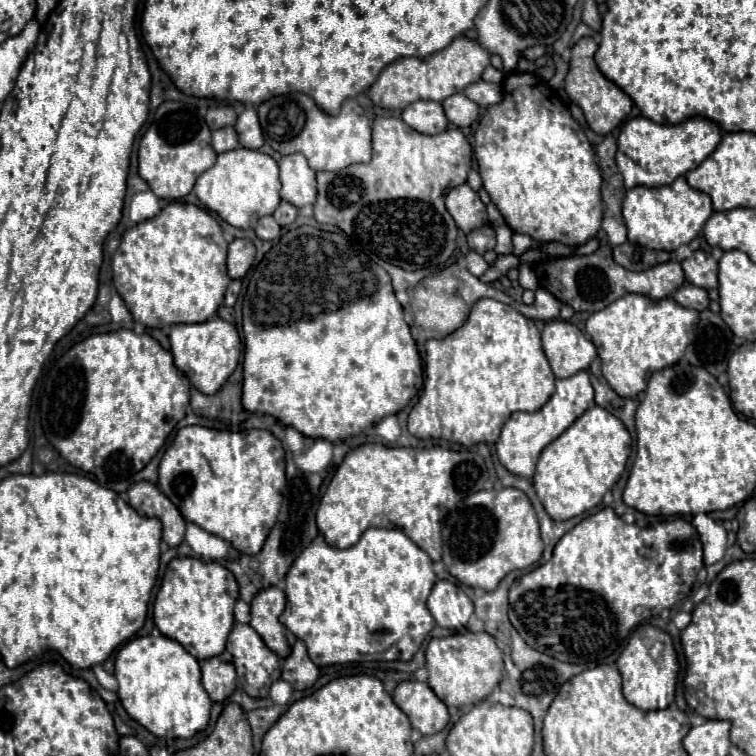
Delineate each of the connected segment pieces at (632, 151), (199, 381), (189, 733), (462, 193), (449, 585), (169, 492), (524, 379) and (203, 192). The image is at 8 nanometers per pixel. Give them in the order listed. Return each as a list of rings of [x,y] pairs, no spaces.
[[[635,117],[623,123],[617,141],[617,167],[625,187],[661,187],[705,161],[719,145],[721,129],[715,121],[705,117],[689,117],[677,125],[659,125],[647,117]]]
[[[211,317],[203,323],[171,325],[169,341],[171,341],[171,353],[175,359],[175,365],[205,395],[213,395],[227,381],[227,377],[233,373],[241,357],[239,333],[233,323],[221,317]]]
[[[145,635],[127,641],[115,655],[115,679],[119,683],[117,695],[129,713],[131,719],[139,721],[145,729],[149,729],[157,737],[193,737],[197,731],[205,729],[211,713],[211,699],[207,691],[201,687],[201,669],[199,661],[189,655],[181,643],[169,639],[165,635]]]
[[[467,183],[453,187],[447,193],[445,203],[447,203],[447,211],[451,213],[451,217],[455,219],[461,231],[469,233],[471,229],[487,225],[485,205]]]
[[[441,579],[431,589],[427,609],[439,627],[461,631],[473,613],[473,603],[453,581]]]
[[[187,425],[175,433],[171,447],[167,447],[159,463],[159,489],[173,501],[185,521],[191,521],[205,531],[231,541],[235,549],[247,555],[261,551],[271,527],[275,525],[283,487],[285,451],[281,441],[267,429],[247,429],[233,433],[201,425]]]
[[[479,299],[457,331],[443,339],[429,339],[425,349],[425,385],[407,421],[409,433],[419,439],[445,439],[467,447],[481,441],[495,443],[513,411],[537,411],[555,391],[555,375],[543,353],[541,333],[533,319],[495,299]]]
[[[237,147],[217,155],[215,165],[197,177],[193,187],[195,195],[211,211],[215,211],[223,221],[239,229],[251,227],[253,221],[261,215],[271,215],[281,201],[279,189],[281,183],[277,161],[267,153],[245,147]]]

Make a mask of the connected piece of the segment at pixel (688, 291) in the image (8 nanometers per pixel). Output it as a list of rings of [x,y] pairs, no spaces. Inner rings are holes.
[[[685,283],[681,285],[673,295],[671,295],[681,307],[687,307],[687,309],[695,309],[695,311],[703,311],[709,307],[709,297],[707,297],[707,291],[701,289],[701,287],[695,287],[691,283]]]

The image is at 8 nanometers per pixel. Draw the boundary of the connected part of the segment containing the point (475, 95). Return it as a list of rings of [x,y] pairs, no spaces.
[[[475,81],[463,91],[471,101],[475,101],[479,107],[489,107],[501,101],[501,85],[487,83],[487,81]]]

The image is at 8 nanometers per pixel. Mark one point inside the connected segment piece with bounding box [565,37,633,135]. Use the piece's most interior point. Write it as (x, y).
(606, 106)

